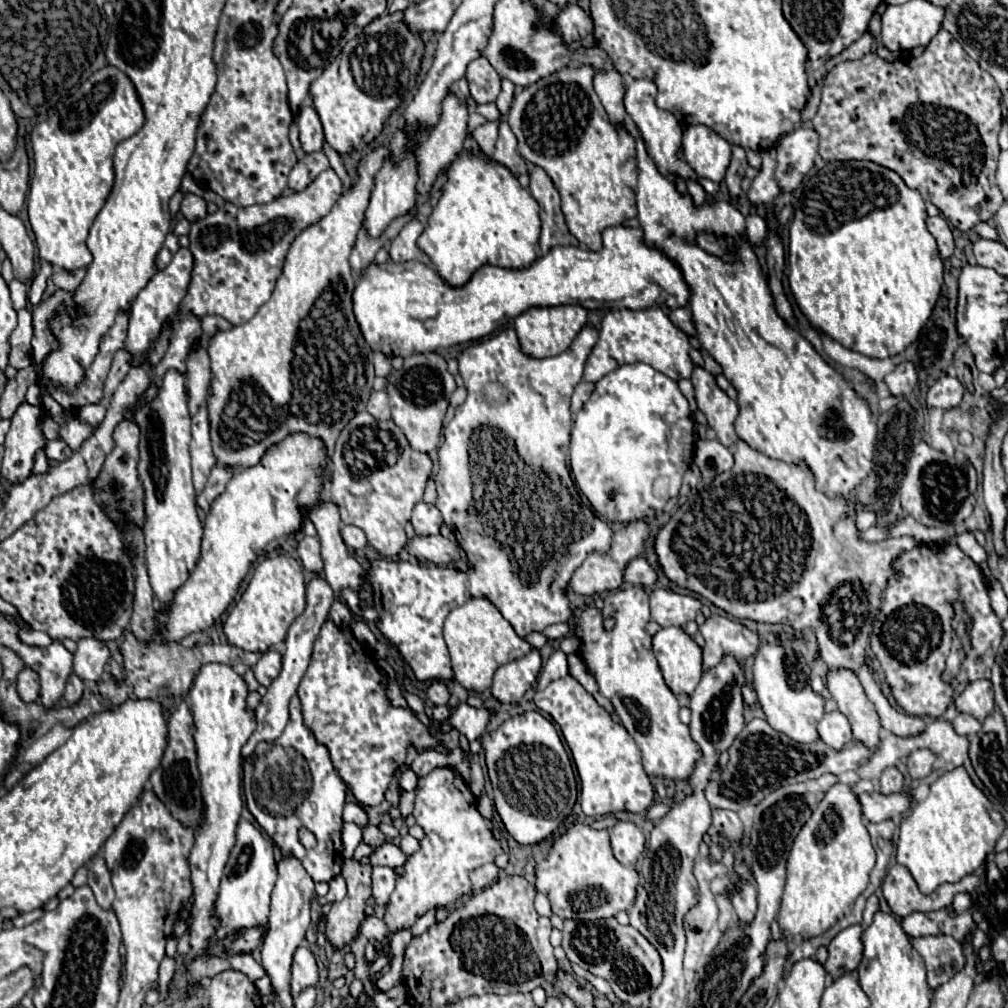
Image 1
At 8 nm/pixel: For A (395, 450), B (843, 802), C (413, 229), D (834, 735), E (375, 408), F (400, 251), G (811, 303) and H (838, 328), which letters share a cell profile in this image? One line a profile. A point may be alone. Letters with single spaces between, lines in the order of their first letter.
A
B
C F
D
E
G H

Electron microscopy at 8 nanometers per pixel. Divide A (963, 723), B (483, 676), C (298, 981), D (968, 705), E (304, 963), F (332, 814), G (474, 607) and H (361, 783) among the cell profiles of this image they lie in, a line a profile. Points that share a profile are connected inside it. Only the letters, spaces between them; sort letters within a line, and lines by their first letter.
A
B G
C E
D
F
H

